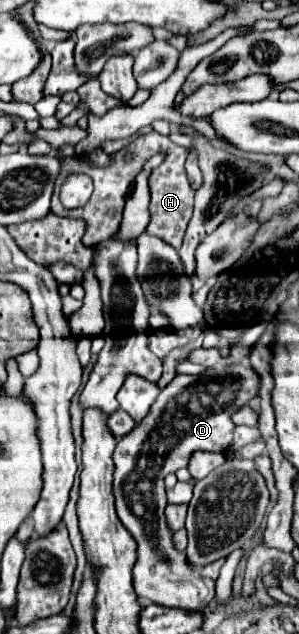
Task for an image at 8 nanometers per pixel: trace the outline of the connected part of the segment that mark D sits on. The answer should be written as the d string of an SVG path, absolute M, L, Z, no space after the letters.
M230 365L230 367L212 367L202 375L176 375L158 395L146 419L134 427L126 437L122 437L114 449L114 497L116 497L116 513L122 525L132 533L138 543L138 561L134 565L134 591L140 599L154 601L164 607L188 609L188 611L206 611L206 607L214 599L214 581L210 577L200 577L190 563L186 561L186 553L178 551L172 541L172 531L168 527L164 509L166 509L166 473L174 473L182 467L188 467L192 453L196 451L214 451L222 453L232 443L234 423L230 415L246 405L250 399L258 395L258 375L250 365Z

